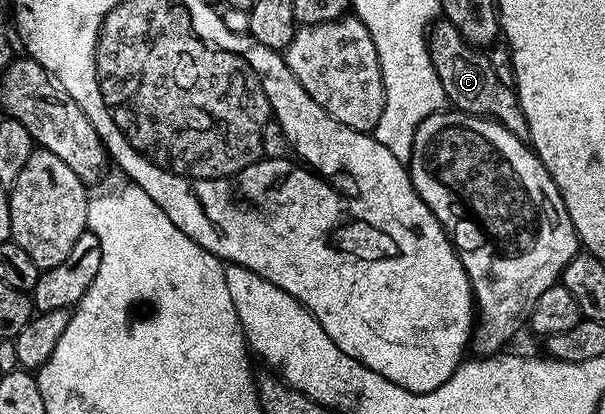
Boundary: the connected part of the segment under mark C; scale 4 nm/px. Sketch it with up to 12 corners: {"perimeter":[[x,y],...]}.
{"perimeter":[[451,21],[428,51],[453,109],[493,118],[519,138],[529,125],[515,89]]}

